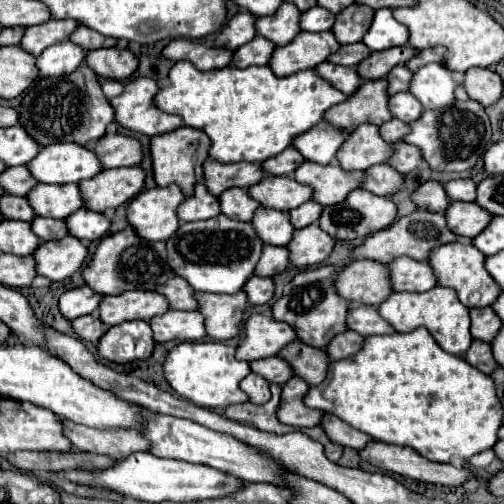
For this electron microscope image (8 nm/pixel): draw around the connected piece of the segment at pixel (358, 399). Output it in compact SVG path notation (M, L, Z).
M424 327L410 333L366 337L358 353L328 365L326 379L308 389L304 403L312 409L340 417L350 427L368 433L376 441L412 447L422 457L440 463L448 463L452 457L468 459L474 453L492 449L498 441L498 427L502 425L502 405L496 397L490 375L466 365L462 357L446 353Z

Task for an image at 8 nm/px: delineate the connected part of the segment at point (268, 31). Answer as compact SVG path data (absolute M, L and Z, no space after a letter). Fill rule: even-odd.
M282 3L274 15L256 19L256 33L270 39L274 45L286 45L300 33L298 15L294 5Z

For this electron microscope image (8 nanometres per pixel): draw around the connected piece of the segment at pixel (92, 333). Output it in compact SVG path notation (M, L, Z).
M84 315L84 317L78 317L72 321L72 329L76 331L76 335L82 341L96 343L102 337L102 333L106 331L106 325L102 325L102 321L98 321L98 317L94 317L94 315Z

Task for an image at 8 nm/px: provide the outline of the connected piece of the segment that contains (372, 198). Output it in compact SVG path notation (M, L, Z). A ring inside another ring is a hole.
M354 189L348 193L346 201L324 207L318 223L334 239L354 239L354 237L368 237L370 233L386 229L388 225L394 223L394 219L396 219L396 205L388 197L380 197L364 189Z

